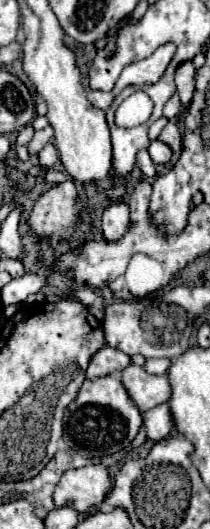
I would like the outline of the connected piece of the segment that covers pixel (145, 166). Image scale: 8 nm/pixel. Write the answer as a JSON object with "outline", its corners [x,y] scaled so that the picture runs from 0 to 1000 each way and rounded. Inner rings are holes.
{"outline":[[[695,282],[657,285],[657,293],[648,293],[648,316],[657,316],[686,331],[705,331],[705,335],[743,331],[733,308],[724,308],[724,301],[714,301],[714,293],[705,293],[705,285],[695,285]]]}

